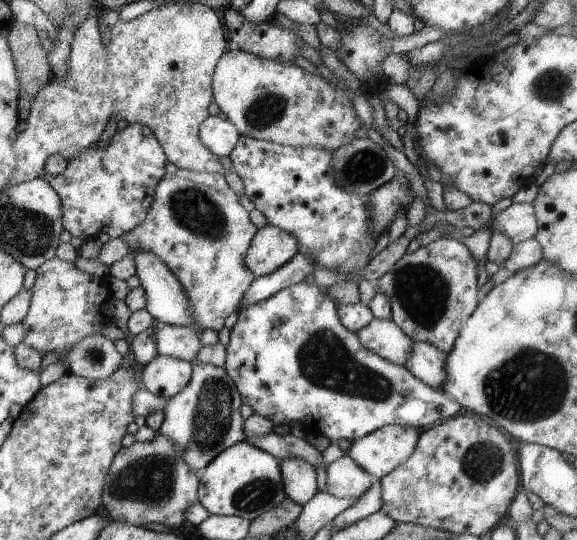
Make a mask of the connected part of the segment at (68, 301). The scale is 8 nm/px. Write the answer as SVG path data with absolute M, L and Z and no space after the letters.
M56 256L45 261L34 271L36 277L29 288L30 305L25 316L20 320L25 329L25 337L22 341L37 349L41 354L55 350L59 354L57 360L61 361L67 370L66 354L73 344L84 336L98 333L102 327L113 323L111 315L114 298L110 295L104 276L93 276L77 270L72 262L59 260Z

